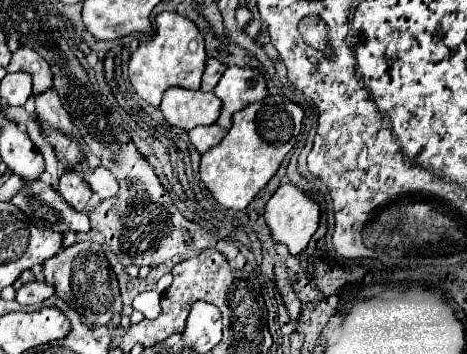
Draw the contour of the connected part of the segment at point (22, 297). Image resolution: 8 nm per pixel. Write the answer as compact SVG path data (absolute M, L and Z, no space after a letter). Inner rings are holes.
M30 281L30 283L24 283L16 291L16 301L20 305L34 305L34 303L42 303L44 299L48 299L52 295L54 295L54 289L50 287L50 283L46 283L46 281Z

